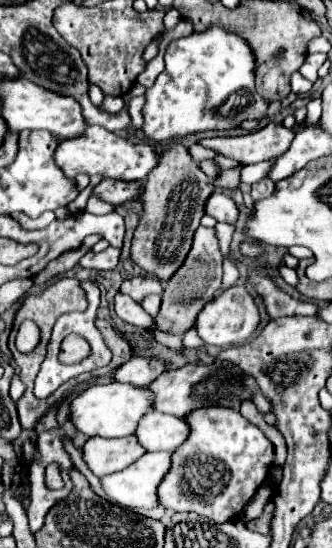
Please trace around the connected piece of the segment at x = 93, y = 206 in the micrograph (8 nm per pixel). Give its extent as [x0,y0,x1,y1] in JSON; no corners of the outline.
[86,197,110,215]

